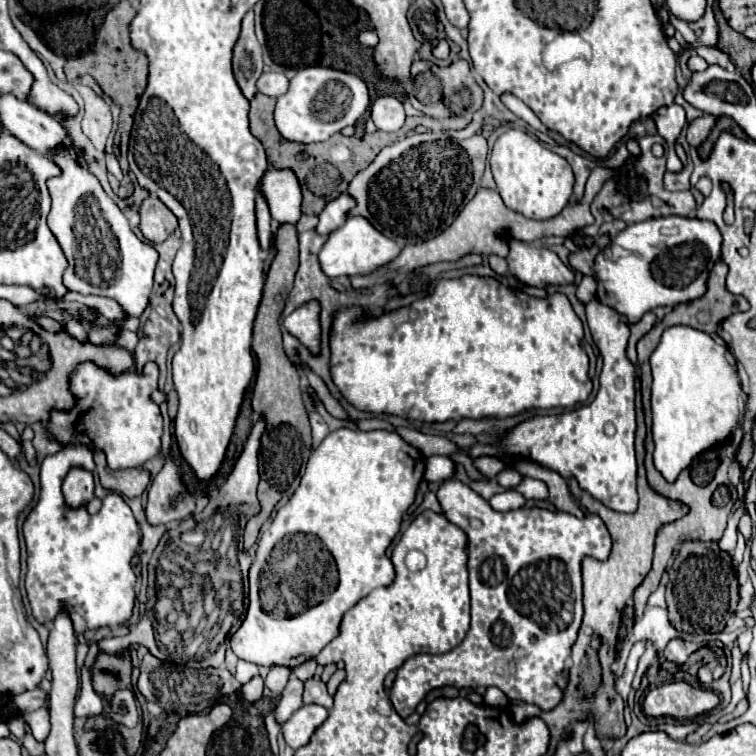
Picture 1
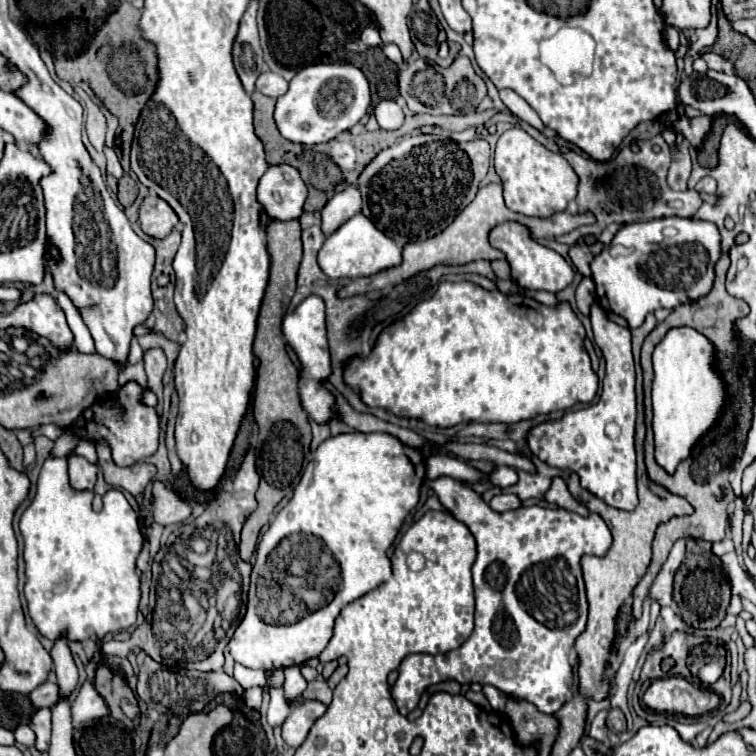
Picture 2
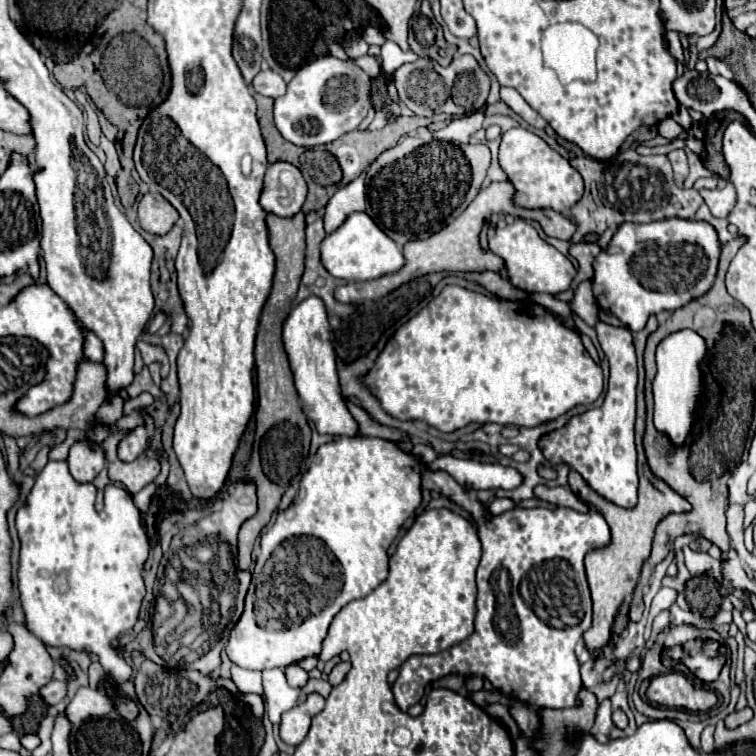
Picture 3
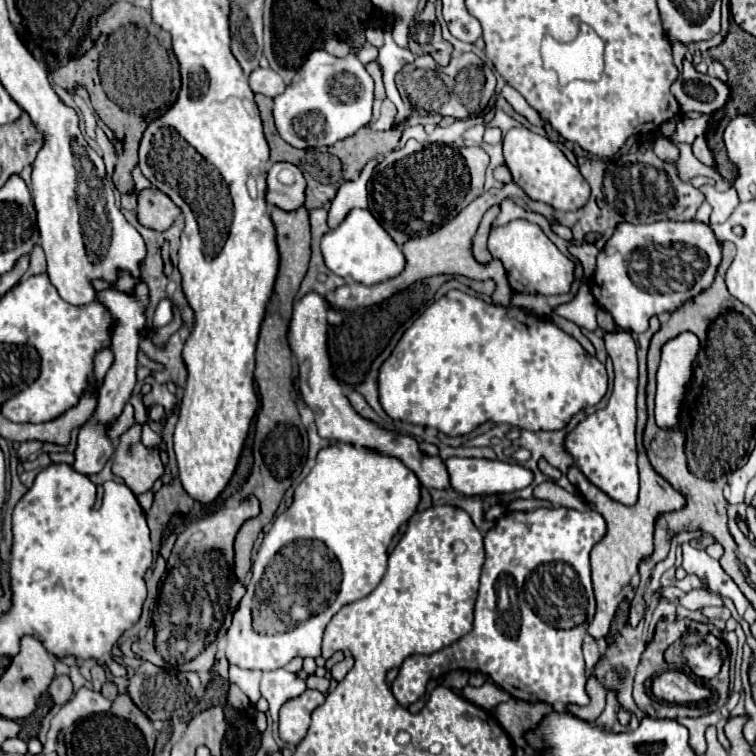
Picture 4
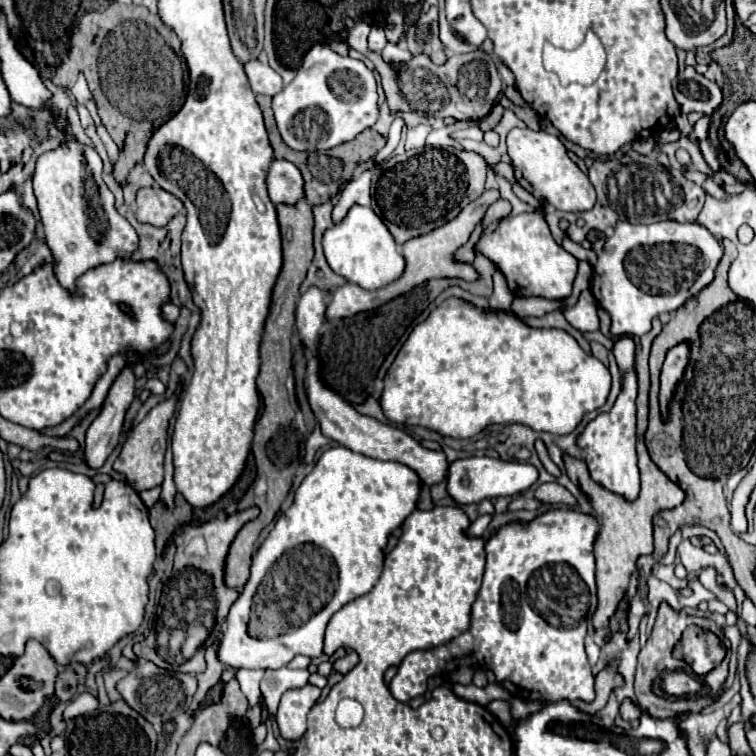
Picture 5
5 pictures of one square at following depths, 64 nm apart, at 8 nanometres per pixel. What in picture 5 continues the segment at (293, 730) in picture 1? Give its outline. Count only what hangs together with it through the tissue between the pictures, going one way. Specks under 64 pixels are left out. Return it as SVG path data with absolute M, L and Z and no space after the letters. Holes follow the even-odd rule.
M308 684L300 690L290 690L282 696L276 722L280 728L280 736L286 740L300 740L306 732L306 716L310 708L318 702L320 688Z

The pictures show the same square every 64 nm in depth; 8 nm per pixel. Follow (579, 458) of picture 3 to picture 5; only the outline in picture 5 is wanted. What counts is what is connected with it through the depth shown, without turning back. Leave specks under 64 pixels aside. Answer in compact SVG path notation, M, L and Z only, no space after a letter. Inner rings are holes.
M620 336L614 340L612 354L620 368L620 394L610 408L610 412L600 412L594 420L590 420L584 432L578 436L576 444L584 450L584 462L594 482L604 486L606 490L622 496L632 502L638 496L640 480L638 480L638 458L636 451L636 370L634 370L634 340L630 336Z

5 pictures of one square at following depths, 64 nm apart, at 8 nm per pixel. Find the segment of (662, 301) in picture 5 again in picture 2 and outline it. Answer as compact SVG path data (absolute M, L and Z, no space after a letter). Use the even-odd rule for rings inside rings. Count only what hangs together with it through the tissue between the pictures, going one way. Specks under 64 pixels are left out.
M656 218L648 222L626 224L618 230L612 244L620 244L630 252L630 256L612 258L608 250L602 250L592 260L592 280L596 282L596 300L602 308L626 318L630 328L638 328L646 314L658 308L678 308L686 302L694 302L710 292L714 282L714 264L720 258L720 232L712 222L694 220L694 218Z

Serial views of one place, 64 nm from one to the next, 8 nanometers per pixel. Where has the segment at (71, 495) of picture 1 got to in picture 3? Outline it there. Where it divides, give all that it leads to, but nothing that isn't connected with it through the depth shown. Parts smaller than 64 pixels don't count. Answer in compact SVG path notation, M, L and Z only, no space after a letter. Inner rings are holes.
M76 442L70 448L70 454L68 454L66 462L68 462L72 478L80 484L90 484L98 476L98 472L106 466L104 452L92 450L88 446L88 442Z

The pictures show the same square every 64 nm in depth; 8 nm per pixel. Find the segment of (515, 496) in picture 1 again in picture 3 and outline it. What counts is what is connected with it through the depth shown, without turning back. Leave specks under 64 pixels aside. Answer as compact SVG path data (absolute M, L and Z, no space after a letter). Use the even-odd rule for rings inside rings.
M496 498L490 506L488 506L488 510L490 510L490 514L502 514L502 512L506 512L506 510L512 510L516 506L516 502L512 500L512 498Z

